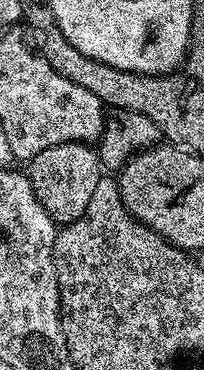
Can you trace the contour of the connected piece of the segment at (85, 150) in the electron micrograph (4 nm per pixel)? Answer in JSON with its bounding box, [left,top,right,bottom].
[27,141,103,226]

